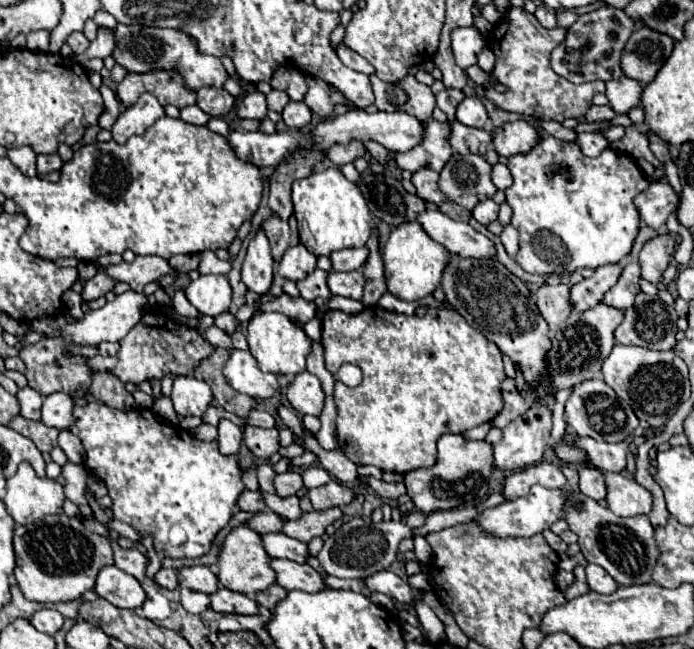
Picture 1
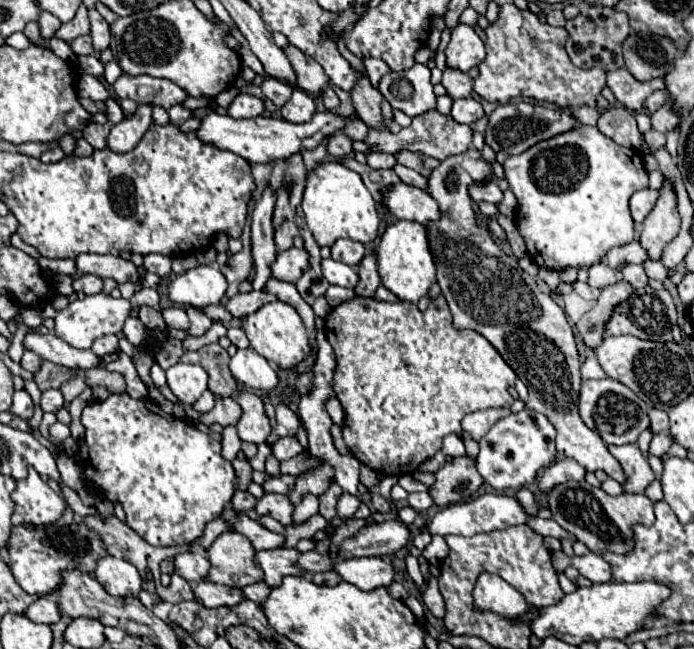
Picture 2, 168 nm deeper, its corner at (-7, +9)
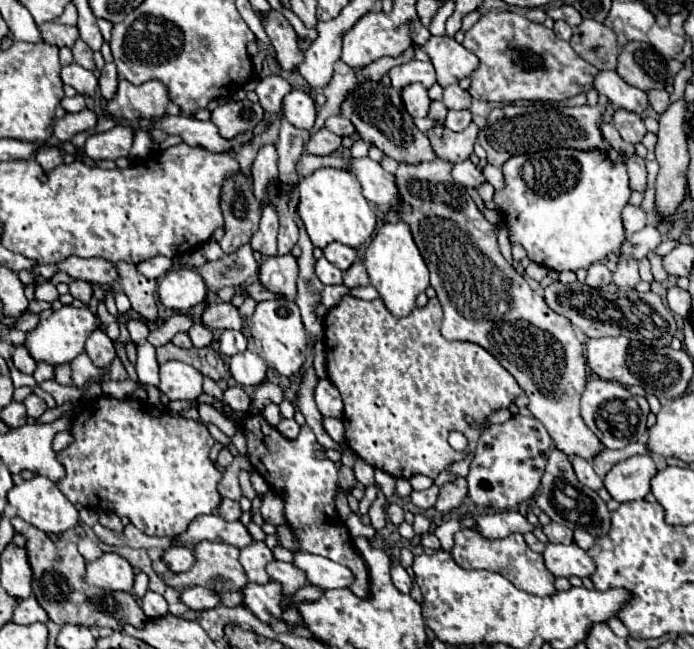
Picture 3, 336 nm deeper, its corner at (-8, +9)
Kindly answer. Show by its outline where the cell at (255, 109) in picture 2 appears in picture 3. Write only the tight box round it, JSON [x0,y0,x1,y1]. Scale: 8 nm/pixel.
[210,101,264,139]

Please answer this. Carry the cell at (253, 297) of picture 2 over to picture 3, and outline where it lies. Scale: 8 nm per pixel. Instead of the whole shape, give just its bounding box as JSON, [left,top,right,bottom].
[200,303,244,331]

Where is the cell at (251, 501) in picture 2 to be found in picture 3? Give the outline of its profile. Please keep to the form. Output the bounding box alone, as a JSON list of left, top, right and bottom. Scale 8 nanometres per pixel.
[218,499,242,521]

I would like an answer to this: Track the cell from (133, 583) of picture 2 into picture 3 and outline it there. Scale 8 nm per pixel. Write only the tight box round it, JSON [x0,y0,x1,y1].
[86,553,134,591]

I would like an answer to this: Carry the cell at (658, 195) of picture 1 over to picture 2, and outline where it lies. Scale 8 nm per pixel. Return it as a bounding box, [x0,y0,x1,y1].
[629,189,659,227]

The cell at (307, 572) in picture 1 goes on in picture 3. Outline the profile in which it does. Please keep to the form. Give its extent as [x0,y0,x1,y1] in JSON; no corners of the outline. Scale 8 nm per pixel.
[240,541,274,583]

